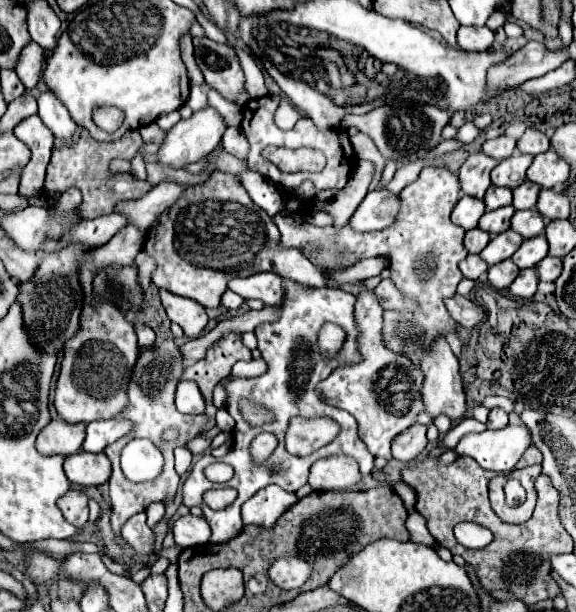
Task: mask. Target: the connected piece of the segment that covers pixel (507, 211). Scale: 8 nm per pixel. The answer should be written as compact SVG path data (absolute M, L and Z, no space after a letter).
M502 207L502 209L496 209L496 211L486 211L482 217L480 217L480 223L478 227L486 233L490 233L490 237L496 237L498 233L504 233L510 229L510 217L514 215L514 207Z

